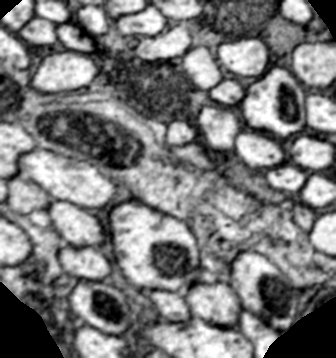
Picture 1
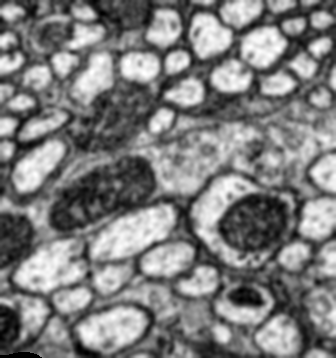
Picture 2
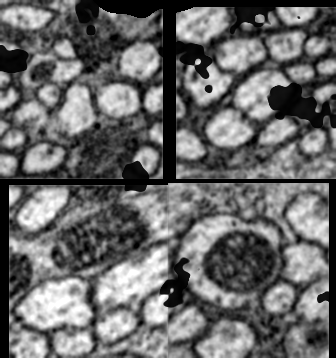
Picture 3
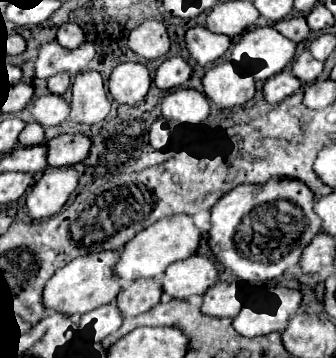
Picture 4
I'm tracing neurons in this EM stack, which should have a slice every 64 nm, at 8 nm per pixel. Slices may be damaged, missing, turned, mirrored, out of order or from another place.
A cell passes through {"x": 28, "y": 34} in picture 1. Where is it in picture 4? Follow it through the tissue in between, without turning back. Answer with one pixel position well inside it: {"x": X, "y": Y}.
{"x": 9, "y": 187}

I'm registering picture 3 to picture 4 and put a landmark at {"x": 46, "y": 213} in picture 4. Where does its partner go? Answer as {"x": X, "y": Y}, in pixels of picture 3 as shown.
{"x": 38, "y": 226}

